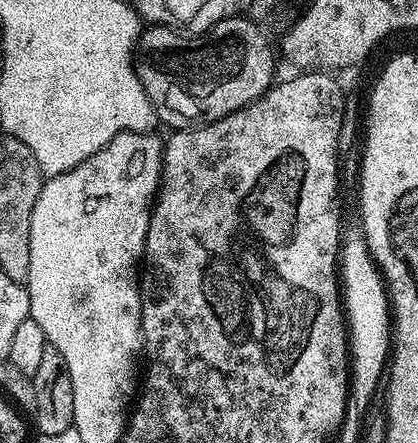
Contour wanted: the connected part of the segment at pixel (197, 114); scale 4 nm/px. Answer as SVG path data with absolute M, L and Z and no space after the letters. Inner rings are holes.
M246 16L225 18L203 32L187 36L168 26L151 25L143 29L136 47L136 69L138 79L154 106L159 123L167 122L174 130L189 130L215 122L262 97L270 89L274 78L274 54L262 35L262 30Z

